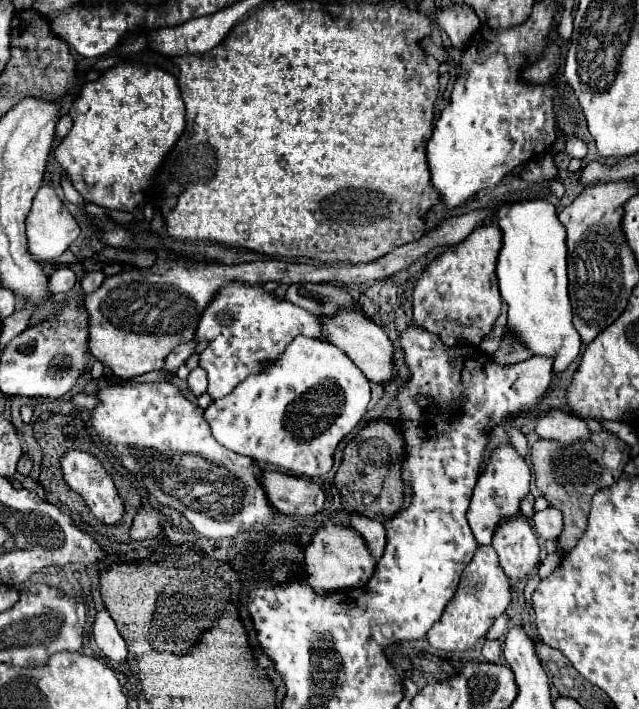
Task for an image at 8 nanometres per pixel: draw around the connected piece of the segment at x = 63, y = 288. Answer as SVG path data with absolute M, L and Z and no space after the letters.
M63 267L57 269L51 277L49 277L49 289L53 291L53 295L67 295L77 283L77 275L73 269Z

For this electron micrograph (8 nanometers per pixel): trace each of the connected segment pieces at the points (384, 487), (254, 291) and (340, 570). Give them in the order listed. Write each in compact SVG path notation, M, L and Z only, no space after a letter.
M369 421L357 431L357 439L349 441L343 451L343 461L335 473L335 487L351 511L357 511L369 519L385 521L393 517L403 503L403 439L401 433L387 421Z
M233 283L223 287L213 303L209 303L203 311L195 333L199 341L209 341L207 349L201 353L199 365L207 371L207 393L211 399L221 399L231 393L237 383L261 369L261 361L275 359L297 335L323 339L317 317L293 303L279 301L271 293L265 293L259 285L247 287Z
M325 521L319 527L311 545L305 549L305 563L307 563L307 583L313 587L317 595L363 587L375 571L375 561L369 555L363 537L355 529L337 525L333 521Z

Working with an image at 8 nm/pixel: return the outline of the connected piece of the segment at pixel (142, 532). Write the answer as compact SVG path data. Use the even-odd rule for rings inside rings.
M143 505L143 507L139 509L139 513L135 515L135 519L133 519L131 537L133 537L135 541L155 539L155 537L161 533L161 529L163 529L163 525L161 525L163 519L165 519L165 517L163 517L159 511L155 511L155 509L149 507L149 505Z

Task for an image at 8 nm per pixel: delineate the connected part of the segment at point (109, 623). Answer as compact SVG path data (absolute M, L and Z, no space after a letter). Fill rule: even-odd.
M99 611L95 615L93 637L95 637L99 649L103 651L105 657L115 659L115 661L127 659L127 645L115 627L115 621L105 611Z

